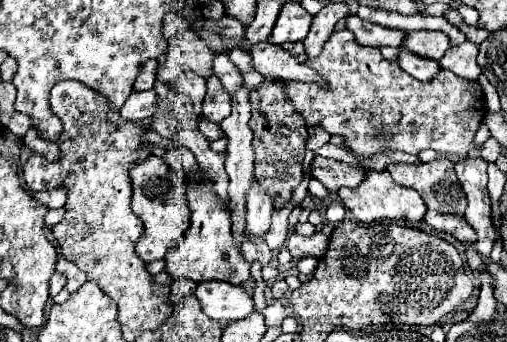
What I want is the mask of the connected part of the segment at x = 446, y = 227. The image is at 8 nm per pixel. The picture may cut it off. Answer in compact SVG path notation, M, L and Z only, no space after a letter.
M429 210L425 214L425 222L435 228L435 230L441 230L441 232L447 232L447 234L453 234L459 242L475 242L477 240L477 234L475 230L467 224L467 220L459 214L439 214L439 212L433 212Z

